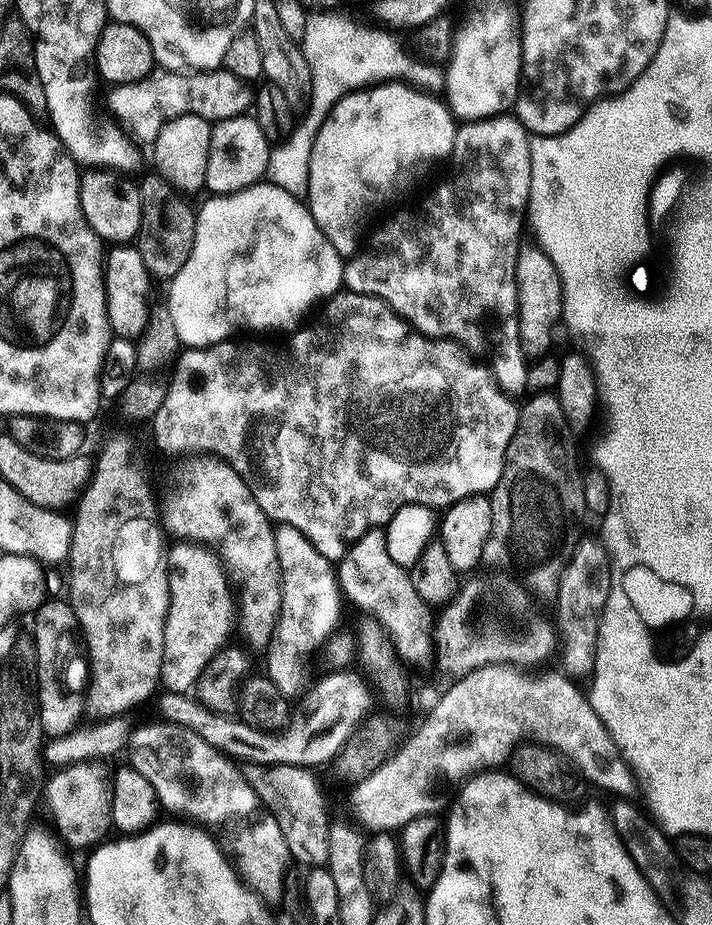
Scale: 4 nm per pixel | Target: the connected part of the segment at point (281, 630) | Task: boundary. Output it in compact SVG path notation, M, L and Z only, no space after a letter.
M289 524L276 528L276 549L280 563L280 585L282 586L282 606L276 623L274 643L267 651L268 668L266 674L278 686L282 695L296 698L309 687L308 667L312 655L319 653L324 643L337 631L340 620L340 582L333 561L326 559L313 544Z

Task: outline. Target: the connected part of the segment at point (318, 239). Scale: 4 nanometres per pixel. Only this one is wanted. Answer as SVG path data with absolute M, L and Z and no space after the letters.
M261 182L237 192L212 194L207 198L209 200L201 208L195 209L196 229L194 230L194 246L190 258L186 258L186 266L182 266L182 270L178 270L178 274L172 277L167 285L169 288L166 306L170 310L170 319L174 321L174 331L178 334L184 348L209 348L212 344L220 344L224 340L235 337L239 333L236 332L239 328L253 328L256 332L291 333L301 327L303 320L300 319L312 307L315 309L321 302L327 301L329 296L334 296L341 291L344 282L345 261L338 254L338 250L334 250L334 246L330 246L321 221L317 217L316 220L312 217L311 210L304 205L305 201L301 197L291 196L286 190L274 186L271 182Z

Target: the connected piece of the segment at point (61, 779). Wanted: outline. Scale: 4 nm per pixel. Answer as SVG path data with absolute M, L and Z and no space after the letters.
M78 761L76 764L66 764L59 770L53 771L52 776L47 777L42 793L43 799L48 800L48 808L52 811L52 818L56 822L59 837L69 849L86 848L91 849L99 845L109 835L112 828L112 789L110 787L110 768L104 762Z

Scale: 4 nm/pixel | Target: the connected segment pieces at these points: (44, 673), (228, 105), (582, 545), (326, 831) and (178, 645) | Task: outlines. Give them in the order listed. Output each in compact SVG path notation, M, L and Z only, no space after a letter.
M45 599L31 617L36 629L30 635L36 645L34 687L40 706L40 725L45 737L55 738L70 734L81 727L85 719L84 698L90 669L82 651L80 623L67 599Z
M154 70L138 82L118 84L111 91L108 100L106 96L107 107L140 142L155 140L158 130L179 116L194 114L209 122L229 120L245 115L254 104L253 89L223 70Z
M581 539L576 545L576 552L572 555L572 560L568 563L563 575L560 576L560 587L555 595L556 612L560 615L558 620L558 636L562 641L562 652L564 648L564 667L563 671L569 677L579 678L578 676L593 675L596 668L596 643L600 633L600 617L604 614L604 607L612 593L612 557L604 549L603 543L599 539Z
M245 763L242 771L246 782L258 794L264 807L272 813L286 838L293 861L303 866L327 865L330 854L330 834L333 825L328 825L328 804L324 801L324 792L316 781L317 774L307 767L298 765L270 765Z
M176 542L167 549L168 561L168 613L164 623L164 649L160 667L160 684L167 691L191 693L195 689L202 670L214 658L214 654L225 647L228 635L234 632L234 592L230 587L227 572L224 571L220 557L213 549L191 542Z

